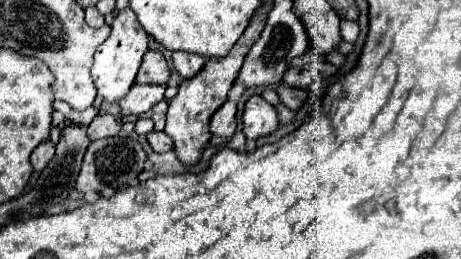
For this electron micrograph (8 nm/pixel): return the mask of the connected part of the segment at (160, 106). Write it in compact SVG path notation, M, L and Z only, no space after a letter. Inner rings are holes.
M162 100L162 102L158 102L152 110L144 112L142 118L152 118L152 120L154 120L154 128L156 128L156 130L164 130L164 124L166 124L166 110L168 110L168 102Z

